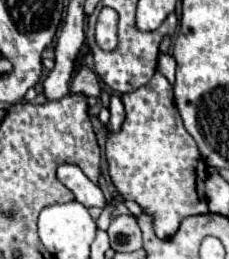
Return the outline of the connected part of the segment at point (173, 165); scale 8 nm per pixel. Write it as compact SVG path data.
M159 70L145 86L129 94L123 94L121 100L125 106L125 122L121 130L107 132L107 144L105 144L111 182L115 190L123 196L123 200L135 200L145 212L153 214L155 234L159 238L169 238L177 230L181 218L209 212L207 198L205 198L207 164L203 162L201 152L197 150L197 144L193 142L189 132L183 128L183 122L173 98L173 84Z

